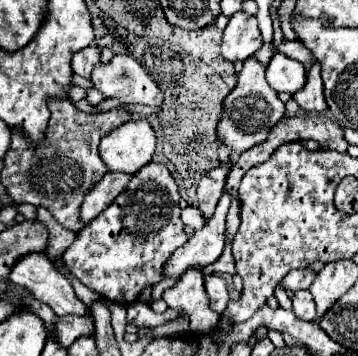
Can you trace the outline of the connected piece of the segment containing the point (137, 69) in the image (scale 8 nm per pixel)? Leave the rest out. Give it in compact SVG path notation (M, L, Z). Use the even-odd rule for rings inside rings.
M114 54L110 62L100 62L90 76L104 98L116 98L124 104L160 106L164 94L156 82L130 54Z

